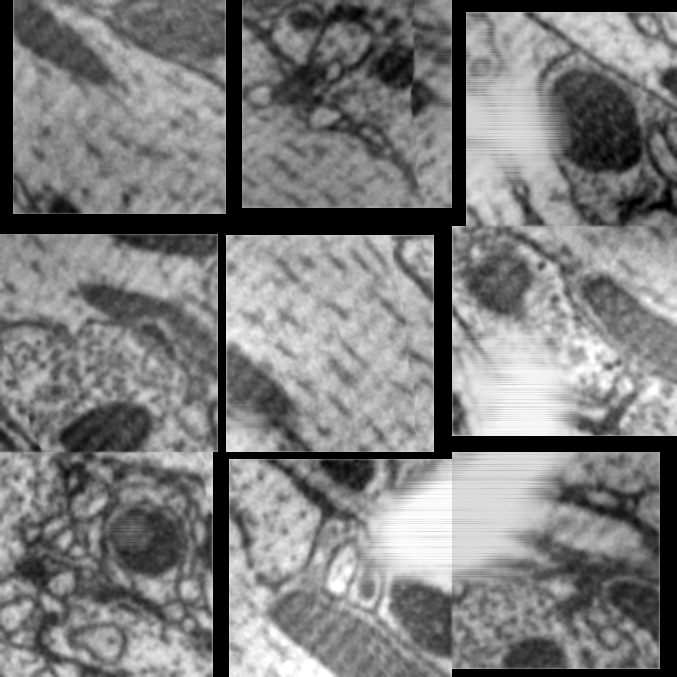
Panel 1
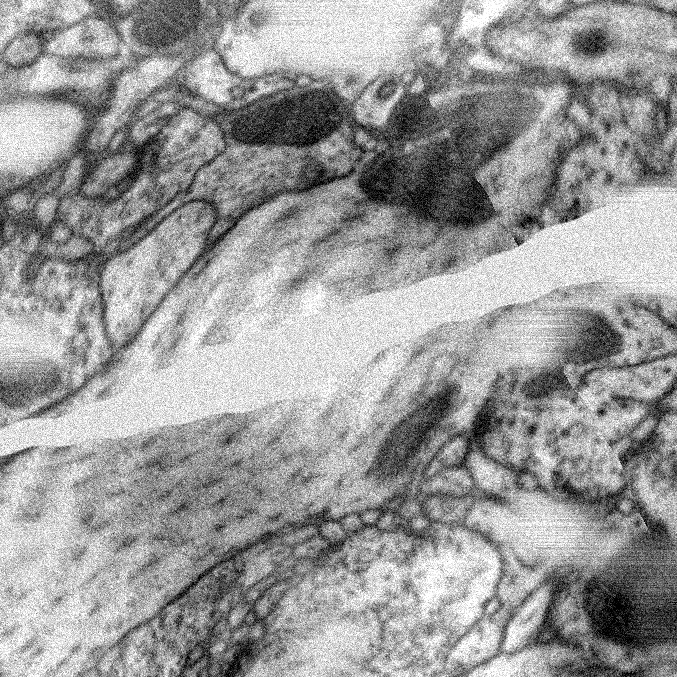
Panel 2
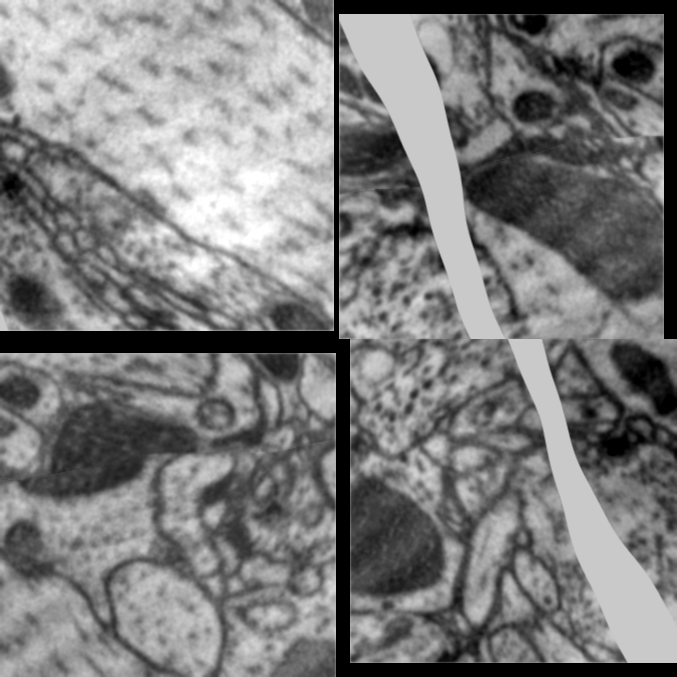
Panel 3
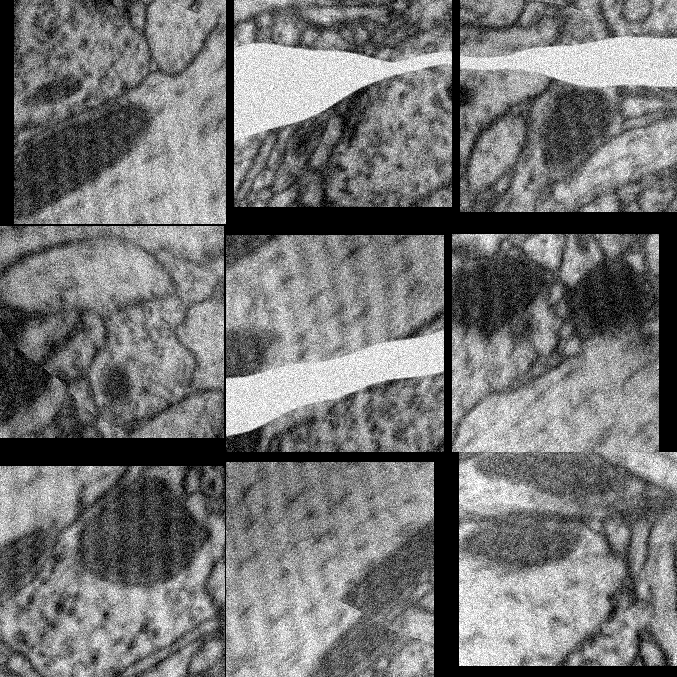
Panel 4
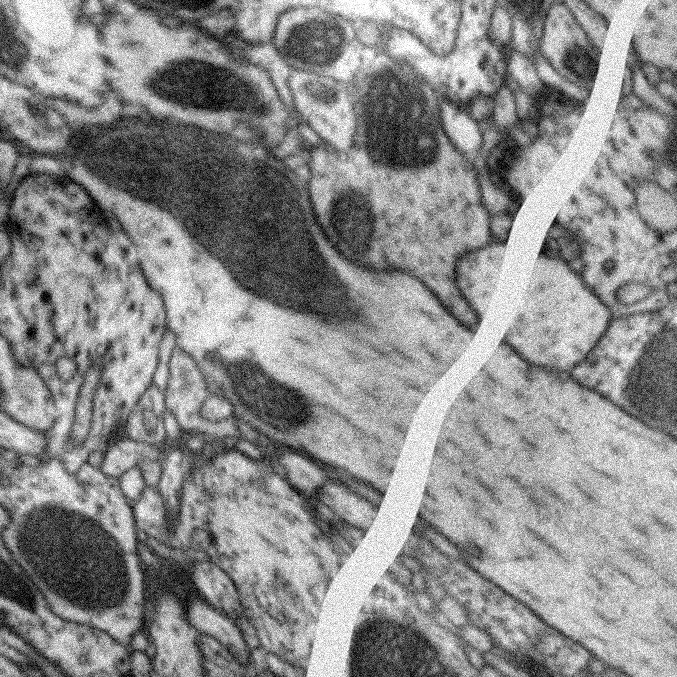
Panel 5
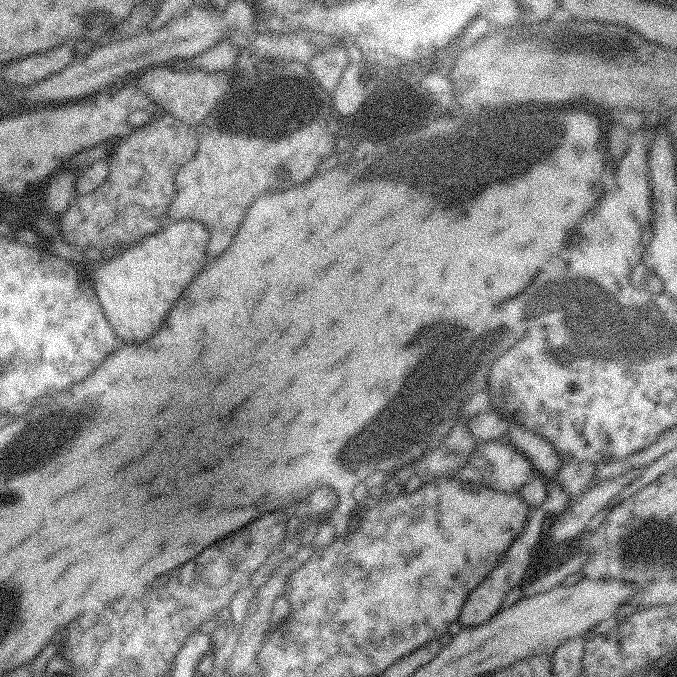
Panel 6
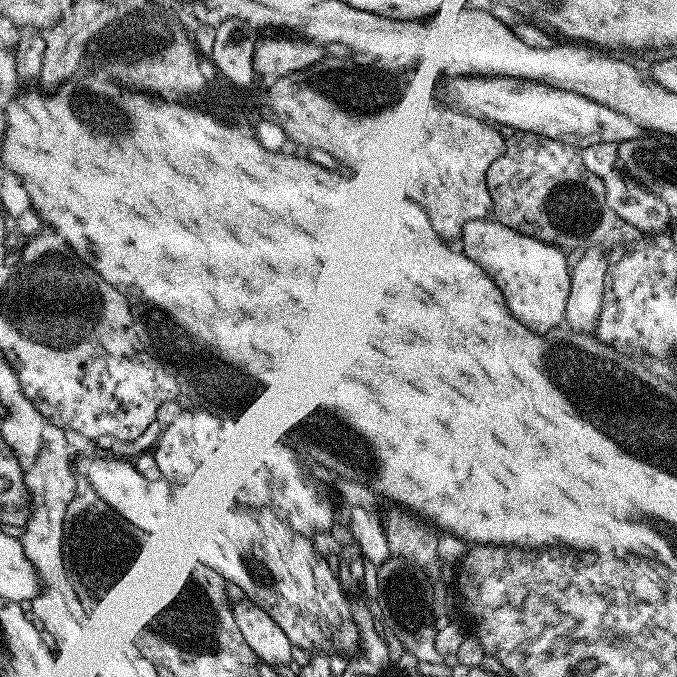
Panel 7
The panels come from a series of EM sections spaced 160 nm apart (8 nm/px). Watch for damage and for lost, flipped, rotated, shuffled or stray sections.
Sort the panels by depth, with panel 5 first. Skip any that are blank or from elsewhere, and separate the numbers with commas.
5, 3, 2, 6, 4, 7, 1

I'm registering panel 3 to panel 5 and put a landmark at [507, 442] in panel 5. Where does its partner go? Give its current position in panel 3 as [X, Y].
[197, 67]

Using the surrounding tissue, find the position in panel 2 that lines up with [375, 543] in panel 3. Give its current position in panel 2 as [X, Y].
[640, 604]

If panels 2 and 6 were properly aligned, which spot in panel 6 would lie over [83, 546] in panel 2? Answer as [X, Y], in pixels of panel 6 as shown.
[90, 511]

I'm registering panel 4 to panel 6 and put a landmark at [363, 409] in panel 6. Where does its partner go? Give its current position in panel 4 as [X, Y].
[344, 623]

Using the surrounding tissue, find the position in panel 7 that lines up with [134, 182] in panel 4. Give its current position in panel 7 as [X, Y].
[600, 450]

